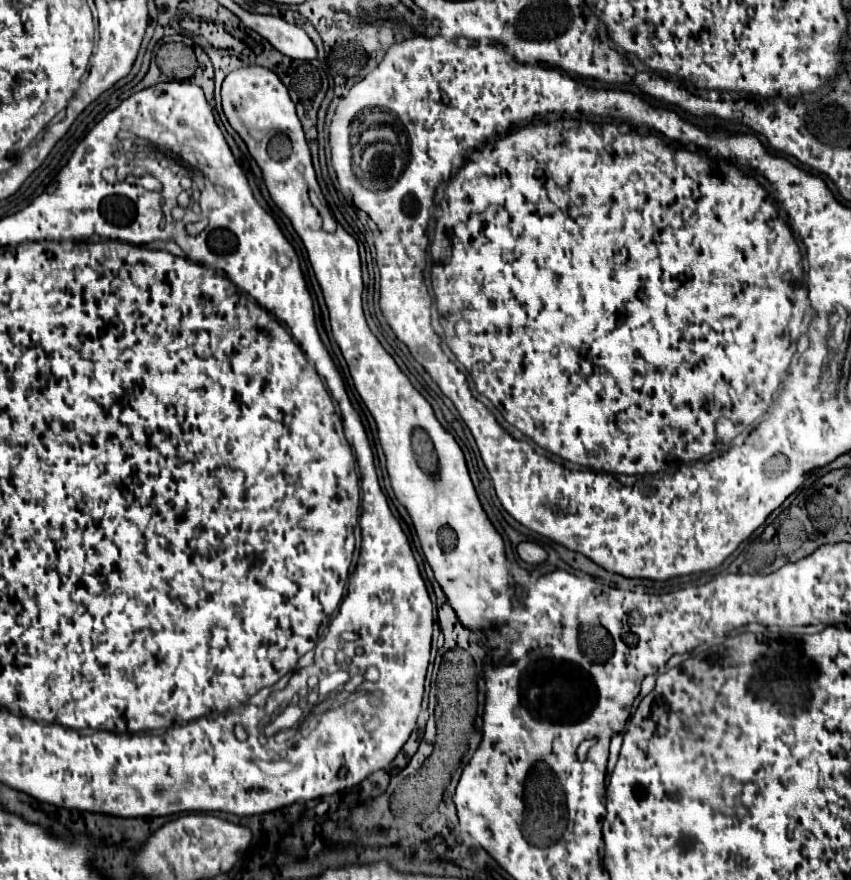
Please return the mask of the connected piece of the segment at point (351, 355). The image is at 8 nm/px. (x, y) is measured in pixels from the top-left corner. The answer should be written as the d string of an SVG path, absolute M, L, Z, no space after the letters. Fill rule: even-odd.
M263 66L237 68L227 74L221 88L221 98L229 124L245 140L251 156L263 170L263 180L273 202L291 220L295 232L307 248L309 262L323 290L325 304L329 306L335 342L347 360L361 400L377 422L379 442L387 458L391 488L395 498L407 508L413 520L423 554L435 572L435 580L441 584L449 604L465 626L485 630L513 620L503 538L493 528L479 504L467 472L465 456L455 438L435 418L431 404L413 388L409 378L401 372L395 360L369 330L363 314L363 278L359 246L355 238L343 228L337 228L335 232L325 232L321 228L321 216L313 204L313 198L323 198L323 194L315 178L305 132L295 104L289 98L287 86L279 80L279 76L275 76L273 70ZM413 426L427 430L435 444L439 458L439 470L435 474L425 474L413 456Z

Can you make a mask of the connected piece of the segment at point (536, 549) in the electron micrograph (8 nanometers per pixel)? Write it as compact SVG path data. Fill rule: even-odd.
M521 542L517 546L517 554L527 564L541 564L547 558L545 550L539 544L535 544L535 542Z

